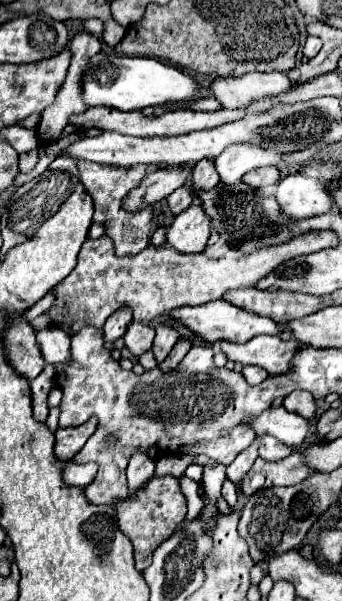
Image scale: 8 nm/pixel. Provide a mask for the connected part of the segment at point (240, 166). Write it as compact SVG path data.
M235 143L215 159L215 167L221 177L221 183L233 185L253 169L267 165L283 165L287 157L287 153L269 151L267 147L257 147L253 143Z

